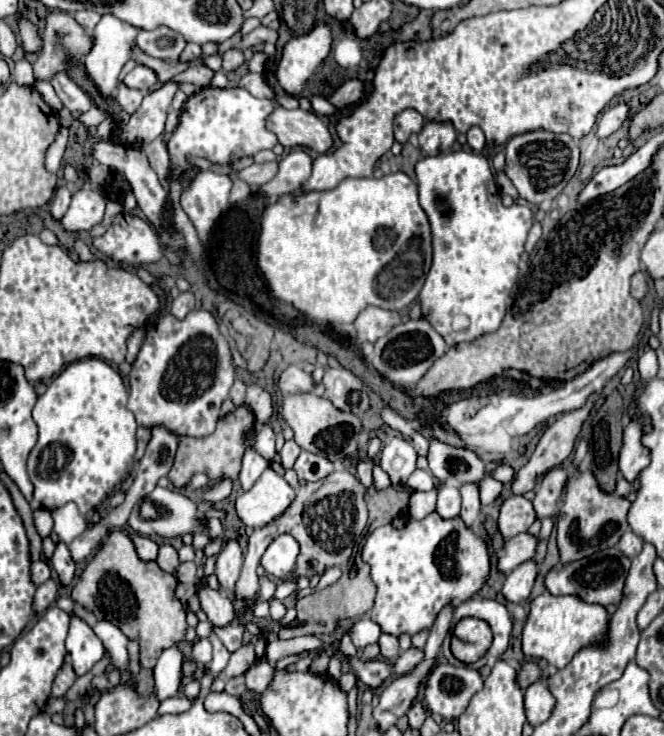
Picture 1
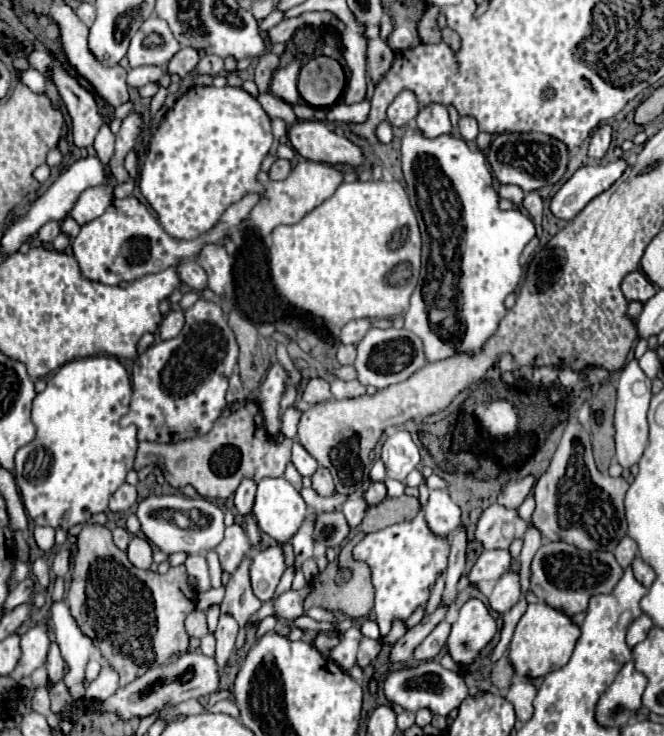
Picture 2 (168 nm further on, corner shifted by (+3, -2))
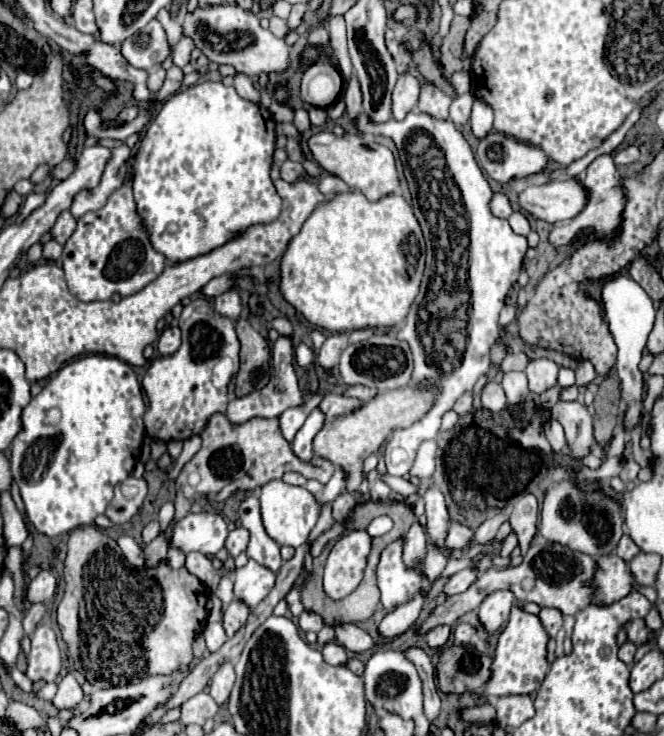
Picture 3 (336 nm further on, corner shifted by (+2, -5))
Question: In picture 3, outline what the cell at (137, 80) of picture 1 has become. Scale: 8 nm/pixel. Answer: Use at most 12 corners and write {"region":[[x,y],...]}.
{"region":[[159,66],[149,72],[147,86],[159,92],[165,80],[165,70]]}

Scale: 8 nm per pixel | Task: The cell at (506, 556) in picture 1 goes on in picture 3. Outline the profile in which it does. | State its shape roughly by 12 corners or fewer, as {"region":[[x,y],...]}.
{"region":[[473,568],[451,576],[443,594],[453,596],[465,592],[479,576]]}

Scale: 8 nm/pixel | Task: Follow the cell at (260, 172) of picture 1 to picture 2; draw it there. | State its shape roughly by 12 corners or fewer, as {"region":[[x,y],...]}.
{"region":[[276,159],[268,171],[270,181],[290,175],[290,161]]}

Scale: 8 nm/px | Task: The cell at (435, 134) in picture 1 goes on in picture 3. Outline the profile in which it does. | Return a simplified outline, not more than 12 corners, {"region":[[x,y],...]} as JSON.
{"region":[[423,78],[417,108],[449,118],[451,98]]}

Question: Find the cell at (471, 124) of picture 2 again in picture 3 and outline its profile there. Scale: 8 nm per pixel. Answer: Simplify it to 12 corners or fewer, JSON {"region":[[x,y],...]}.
{"region":[[473,94],[457,96],[449,118],[461,126],[469,122]]}

